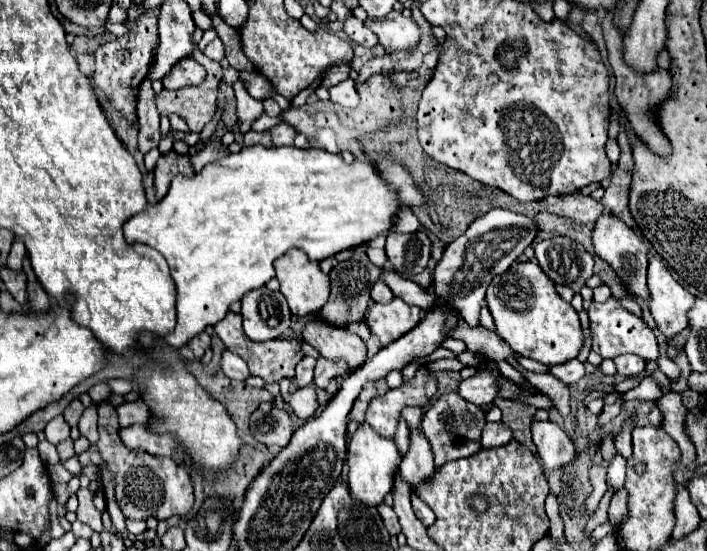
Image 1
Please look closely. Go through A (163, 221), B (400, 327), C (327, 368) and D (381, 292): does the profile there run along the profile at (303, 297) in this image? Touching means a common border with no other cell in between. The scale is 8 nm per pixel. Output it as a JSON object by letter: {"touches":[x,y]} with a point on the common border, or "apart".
{"A":{"touches":[288,251]},"B":"apart","C":"apart","D":"apart"}

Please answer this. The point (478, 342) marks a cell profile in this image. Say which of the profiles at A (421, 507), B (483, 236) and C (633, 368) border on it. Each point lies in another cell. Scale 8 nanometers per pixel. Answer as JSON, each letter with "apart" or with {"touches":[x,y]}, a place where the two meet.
{"A":"apart","B":{"touches":[468,323]},"C":"apart"}

